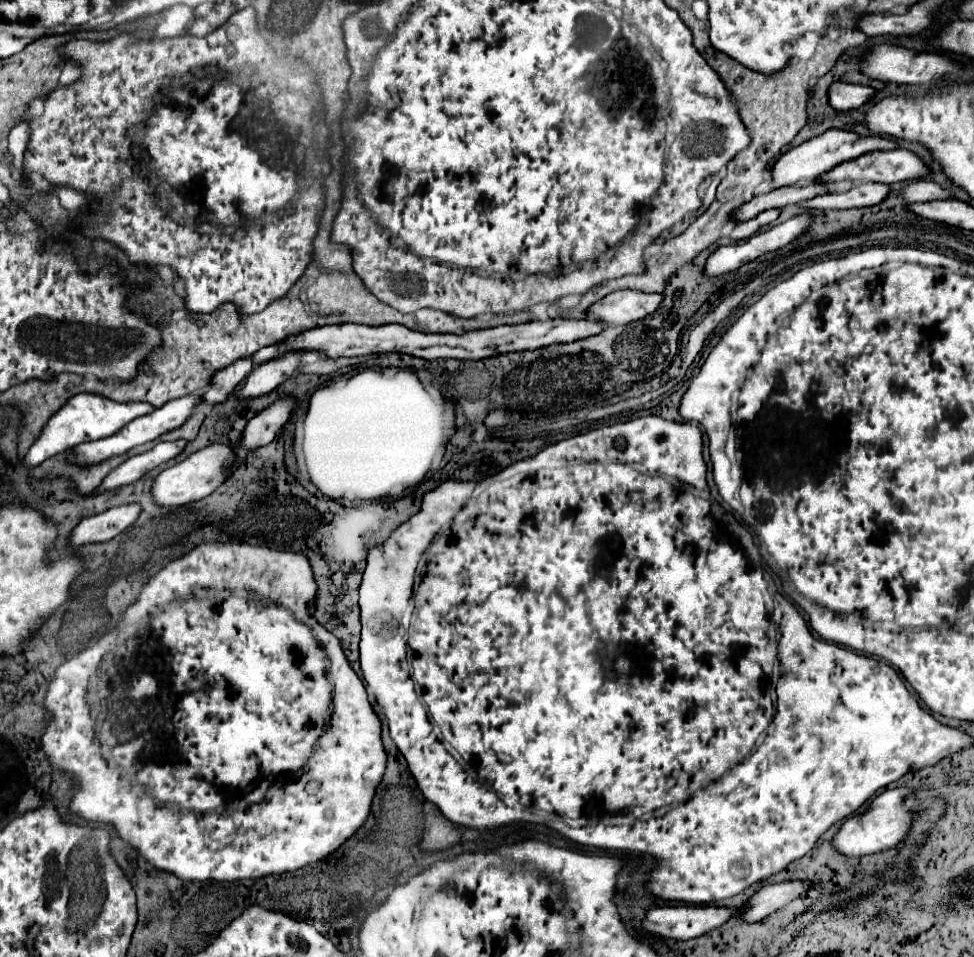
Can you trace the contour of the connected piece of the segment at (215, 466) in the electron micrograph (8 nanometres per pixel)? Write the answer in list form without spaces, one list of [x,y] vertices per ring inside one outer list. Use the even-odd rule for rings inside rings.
[[[208,445],[196,453],[192,453],[188,459],[164,469],[152,483],[150,495],[156,505],[162,507],[182,507],[194,501],[200,501],[202,497],[208,497],[220,483],[226,481],[226,477],[232,473],[232,447],[228,445]]]

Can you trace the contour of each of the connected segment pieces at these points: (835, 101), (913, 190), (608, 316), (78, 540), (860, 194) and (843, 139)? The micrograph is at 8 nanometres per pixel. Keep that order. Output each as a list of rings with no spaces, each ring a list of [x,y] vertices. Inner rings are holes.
[[[834,83],[828,91],[830,105],[836,111],[852,111],[866,105],[870,99],[874,99],[876,89],[868,85],[852,85],[852,83]]]
[[[912,181],[906,189],[904,189],[904,199],[908,203],[926,203],[926,201],[936,201],[936,199],[950,199],[952,193],[948,189],[942,189],[938,183],[934,181]]]
[[[614,291],[590,307],[590,317],[606,325],[626,325],[652,315],[660,307],[662,299],[664,295],[658,293]]]
[[[120,505],[114,509],[108,509],[100,515],[82,519],[70,533],[68,545],[72,549],[78,549],[88,543],[104,543],[122,533],[130,523],[136,521],[136,515],[140,513],[140,507],[136,505]]]
[[[864,183],[856,185],[846,193],[826,193],[804,203],[808,209],[852,209],[852,207],[872,207],[882,203],[890,195],[890,187],[882,183]]]
[[[828,129],[826,133],[812,137],[810,141],[790,149],[788,153],[784,153],[772,167],[772,179],[774,179],[774,187],[782,187],[782,185],[792,185],[792,183],[810,183],[812,179],[822,177],[824,173],[828,173],[830,169],[834,169],[840,163],[852,161],[860,155],[872,153],[872,151],[890,151],[896,149],[898,143],[894,139],[886,139],[886,137],[864,137],[852,131],[842,131],[842,129]]]

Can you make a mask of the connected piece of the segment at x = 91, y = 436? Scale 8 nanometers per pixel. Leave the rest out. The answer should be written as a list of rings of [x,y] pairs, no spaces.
[[[92,393],[74,395],[42,427],[42,433],[38,435],[38,439],[32,443],[32,447],[28,449],[28,453],[24,457],[24,467],[38,467],[42,461],[46,461],[54,455],[60,455],[64,451],[76,447],[78,443],[110,437],[116,431],[120,431],[126,423],[130,423],[132,419],[142,417],[150,411],[152,411],[152,407],[148,407],[146,403],[116,403],[116,401],[110,401],[100,395],[92,395]]]

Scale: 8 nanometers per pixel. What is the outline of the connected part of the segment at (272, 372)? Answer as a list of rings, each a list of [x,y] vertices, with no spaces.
[[[294,351],[294,353],[286,353],[280,359],[274,359],[274,361],[260,365],[256,371],[252,371],[248,375],[246,381],[242,381],[242,385],[234,391],[234,397],[238,401],[248,401],[248,399],[268,395],[280,383],[284,383],[290,375],[294,375],[300,357],[302,357],[302,353]]]

